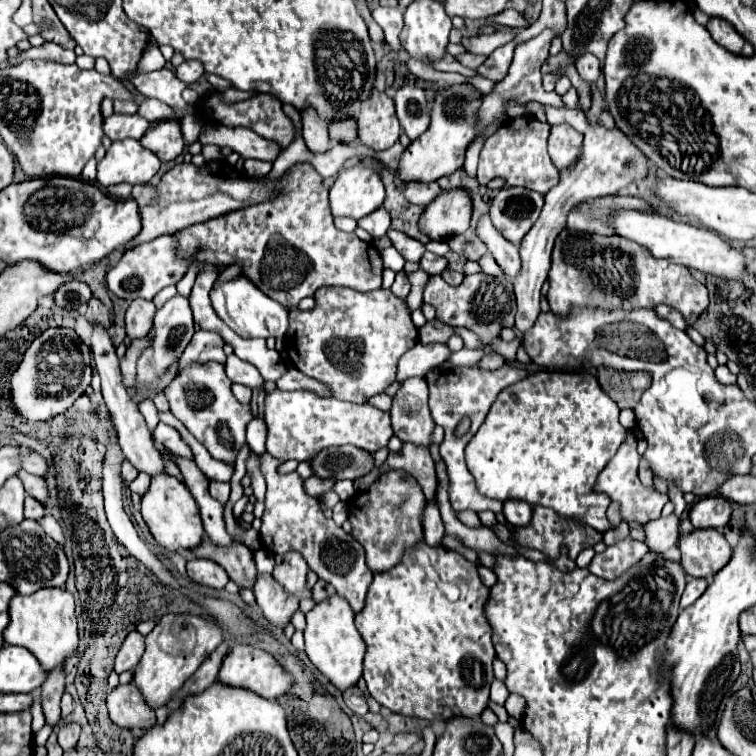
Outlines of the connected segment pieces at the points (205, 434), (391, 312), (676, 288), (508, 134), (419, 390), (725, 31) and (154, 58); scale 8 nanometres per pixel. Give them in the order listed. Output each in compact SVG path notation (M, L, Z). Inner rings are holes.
M220 363L190 365L164 389L170 411L184 423L184 427L208 449L208 453L224 463L234 463L238 451L246 443L246 425L254 417L250 405L240 403L230 391L230 379Z
M322 287L314 293L316 307L312 311L290 311L290 325L286 331L286 351L292 365L304 375L330 387L332 397L348 403L366 403L370 397L382 393L396 381L396 365L400 357L418 343L418 329L410 319L410 309L404 299L398 299L388 289L370 293L348 287Z
M562 231L552 251L548 283L548 303L558 317L566 317L572 307L632 311L642 307L654 309L654 305L664 303L678 309L686 323L692 325L708 307L708 289L696 281L686 267L668 259L656 259L646 247L618 235Z
M518 117L506 121L492 137L486 139L478 163L478 181L486 185L494 177L504 177L508 185L526 187L546 195L552 185L558 183L558 169L548 157L546 141L550 135L550 125L540 123L534 117Z
M412 377L400 385L390 409L394 435L404 443L430 447L432 431L436 427L428 409L426 379Z
M710 19L708 31L710 31L712 39L718 45L722 45L724 49L728 49L730 53L744 55L744 57L750 57L750 53L754 53L752 45L748 45L748 41L744 37L740 37L740 33L736 33L736 29L732 25L728 25L728 21Z
M154 47L143 55L138 64L138 73L161 70L166 65L166 62L167 61L163 57L159 47Z

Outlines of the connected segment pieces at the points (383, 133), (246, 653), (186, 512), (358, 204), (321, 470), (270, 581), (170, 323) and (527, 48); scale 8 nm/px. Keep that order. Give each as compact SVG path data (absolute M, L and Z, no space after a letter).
M376 89L372 91L370 99L362 103L362 111L356 123L358 141L374 151L384 151L392 147L402 133L394 111L394 101L386 93L380 93Z
M234 645L226 653L216 679L220 683L228 685L228 687L240 687L240 689L252 691L252 693L256 693L256 695L260 695L264 699L276 699L280 695L286 695L288 689L292 687L290 673L286 673L270 653L266 653L262 649L256 649L252 645Z
M154 475L148 493L142 497L142 517L150 527L152 537L158 545L166 551L180 551L180 549L194 549L204 539L204 525L198 511L198 505L184 483L180 483L172 475Z
M364 167L342 171L330 189L330 209L334 217L360 219L382 207L384 185L378 173Z
M342 445L342 447L330 447L318 451L310 459L312 471L316 477L322 479L358 479L372 471L374 457L368 451L362 451L354 445Z
M258 575L254 585L256 603L272 627L284 629L298 609L296 597L284 593L272 575Z
M174 295L170 301L164 303L162 309L154 315L154 341L146 347L146 353L138 359L138 385L134 385L134 395L142 395L142 399L152 399L158 391L160 377L170 369L170 365L182 355L186 345L190 343L190 337L194 335L194 323L192 323L192 309L188 305L188 299L182 295Z
M544 29L538 37L532 37L530 41L526 43L520 43L516 49L514 49L514 59L512 59L512 65L508 69L508 75L498 81L496 89L490 93L490 95L484 95L482 97L482 109L480 109L480 119L478 119L478 135L490 135L498 129L496 121L500 117L506 115L504 111L504 103L508 99L516 99L520 103L528 103L528 101L538 101L542 105L552 105L552 107L562 107L562 99L560 95L550 95L544 91L542 87L542 73L540 73L540 65L544 63L544 59L548 57L548 49L550 49L550 41L558 35L558 31L554 29Z

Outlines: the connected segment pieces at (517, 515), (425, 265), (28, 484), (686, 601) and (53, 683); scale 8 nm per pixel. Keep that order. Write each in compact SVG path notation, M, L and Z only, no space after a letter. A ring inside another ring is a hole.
M506 501L504 517L512 527L526 527L532 519L532 507L522 501Z
M424 253L422 261L420 261L420 269L424 269L428 275L438 275L448 267L448 261L444 257L438 257L434 253Z
M18 471L16 475L18 475L20 481L24 483L24 489L26 489L26 493L28 493L30 497L34 497L34 499L46 503L48 495L46 495L46 483L44 483L42 477L30 475L30 473L26 473L26 471Z
M690 579L688 583L686 583L686 589L684 589L684 593L682 593L682 599L680 599L680 609L684 609L684 607L688 607L688 605L692 605L704 591L706 591L706 587L708 587L708 583L706 583L706 579Z
M52 669L48 673L46 685L42 685L42 689L40 689L44 717L46 717L46 723L50 727L56 727L60 721L60 697L62 697L62 693L64 693L64 671Z

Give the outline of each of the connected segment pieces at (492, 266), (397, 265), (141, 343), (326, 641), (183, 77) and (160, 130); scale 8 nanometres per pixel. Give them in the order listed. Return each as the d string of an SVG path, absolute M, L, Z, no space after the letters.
M490 253L485 254L479 261L481 271L490 276L497 276L503 274L503 270L496 263L494 258Z
M394 247L380 249L380 255L382 255L382 261L384 261L384 267L386 267L386 269L392 269L392 271L396 271L396 273L404 269L404 257L402 257Z
M150 335L144 339L132 341L132 345L126 351L126 357L120 361L120 369L122 369L122 377L124 377L126 387L132 387L136 381L136 359L138 359L140 351L148 345L148 341L150 341Z
M334 595L322 603L316 603L316 607L306 613L304 639L306 639L306 655L310 657L314 667L338 691L346 691L358 683L358 679L362 677L362 661L366 645L354 625L354 611L346 599Z
M184 61L182 65L176 67L176 77L184 83L198 81L202 75L204 75L204 67L198 61Z
M166 119L166 121L150 123L150 127L144 133L144 137L140 139L140 143L146 149L150 149L152 153L156 153L160 161L176 159L184 149L180 121Z

